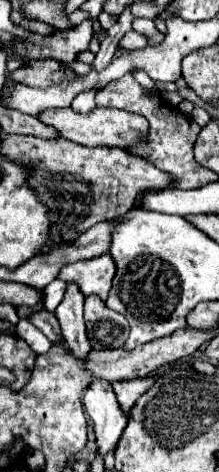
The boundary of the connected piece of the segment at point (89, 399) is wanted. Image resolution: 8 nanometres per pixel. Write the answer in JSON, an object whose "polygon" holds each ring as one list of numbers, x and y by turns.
{"polygon":[[92,379,84,395,84,409,94,421,98,453,106,455,118,445,120,435,128,423,128,417,122,413,116,401,112,385,104,379]]}

